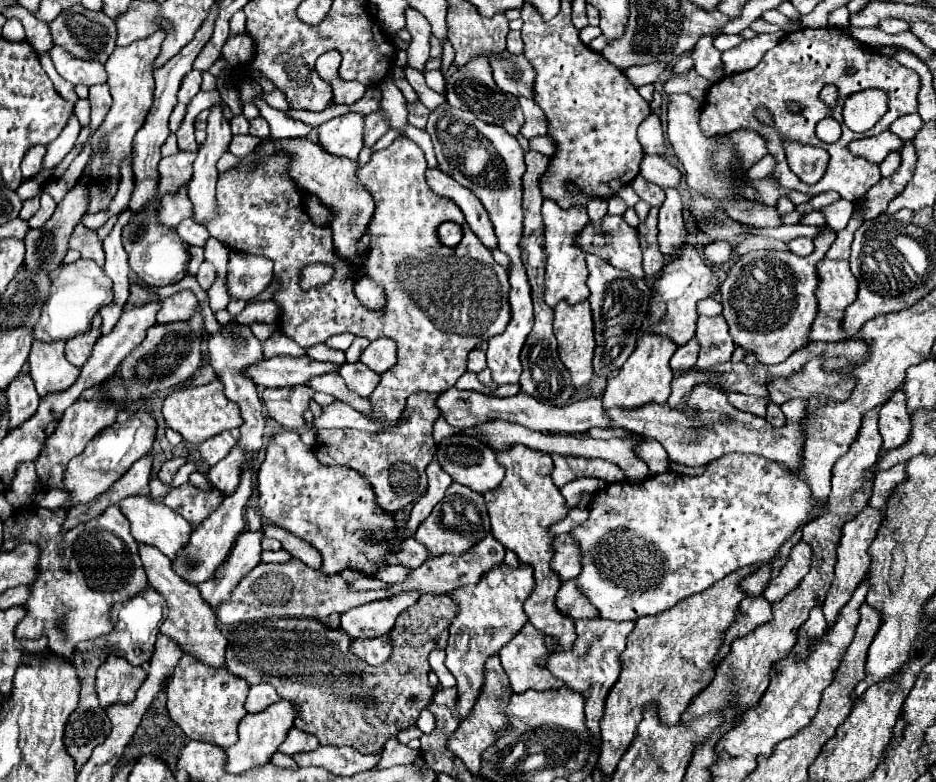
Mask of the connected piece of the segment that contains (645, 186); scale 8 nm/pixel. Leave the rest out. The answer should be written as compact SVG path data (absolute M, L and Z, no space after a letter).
M641 175L631 182L631 186L635 189L637 195L641 197L641 200L647 201L651 207L659 207L663 203L663 199L665 199L663 189L659 185L643 179Z

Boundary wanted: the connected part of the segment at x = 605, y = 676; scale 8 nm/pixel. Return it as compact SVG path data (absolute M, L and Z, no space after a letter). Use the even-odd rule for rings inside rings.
M577 619L577 641L569 651L557 651L549 659L549 671L565 683L571 691L585 697L585 717L587 727L593 735L599 735L599 719L603 715L605 697L619 677L621 653L627 645L627 635L633 631L635 623L615 623L611 619Z

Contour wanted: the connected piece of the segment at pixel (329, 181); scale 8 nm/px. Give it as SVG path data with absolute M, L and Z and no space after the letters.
M311 127L311 133L305 137L295 137L295 139L287 139L287 141L279 141L279 143L277 141L261 143L261 149L265 153L273 153L279 147L283 147L283 151L291 151L289 153L293 157L291 159L291 177L297 179L297 185L303 187L303 191L317 195L331 211L331 217L333 217L331 227L333 227L333 241L335 241L337 253L343 259L353 261L357 255L357 249L359 249L359 241L365 235L365 229L367 229L373 209L375 209L373 197L367 193L367 189L363 189L355 181L357 163L353 163L349 159L339 159L335 155L327 155L319 143L319 127Z

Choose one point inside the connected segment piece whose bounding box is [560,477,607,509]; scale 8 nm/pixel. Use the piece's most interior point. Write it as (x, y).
(572, 491)

